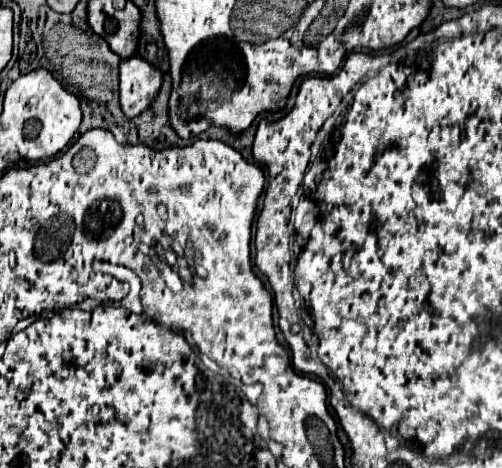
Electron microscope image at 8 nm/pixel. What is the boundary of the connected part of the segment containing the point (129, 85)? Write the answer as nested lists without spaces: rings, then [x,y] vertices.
[[[141,57],[123,59],[119,65],[121,109],[131,119],[145,111],[161,87],[161,71]]]

